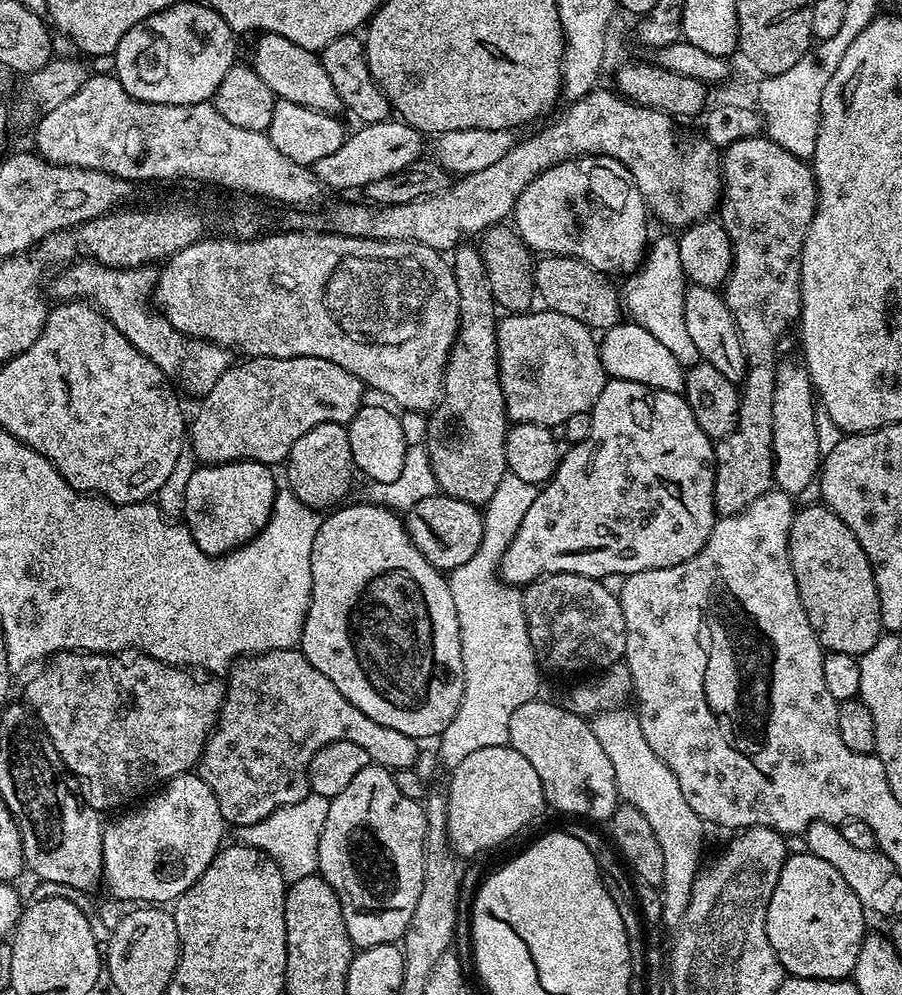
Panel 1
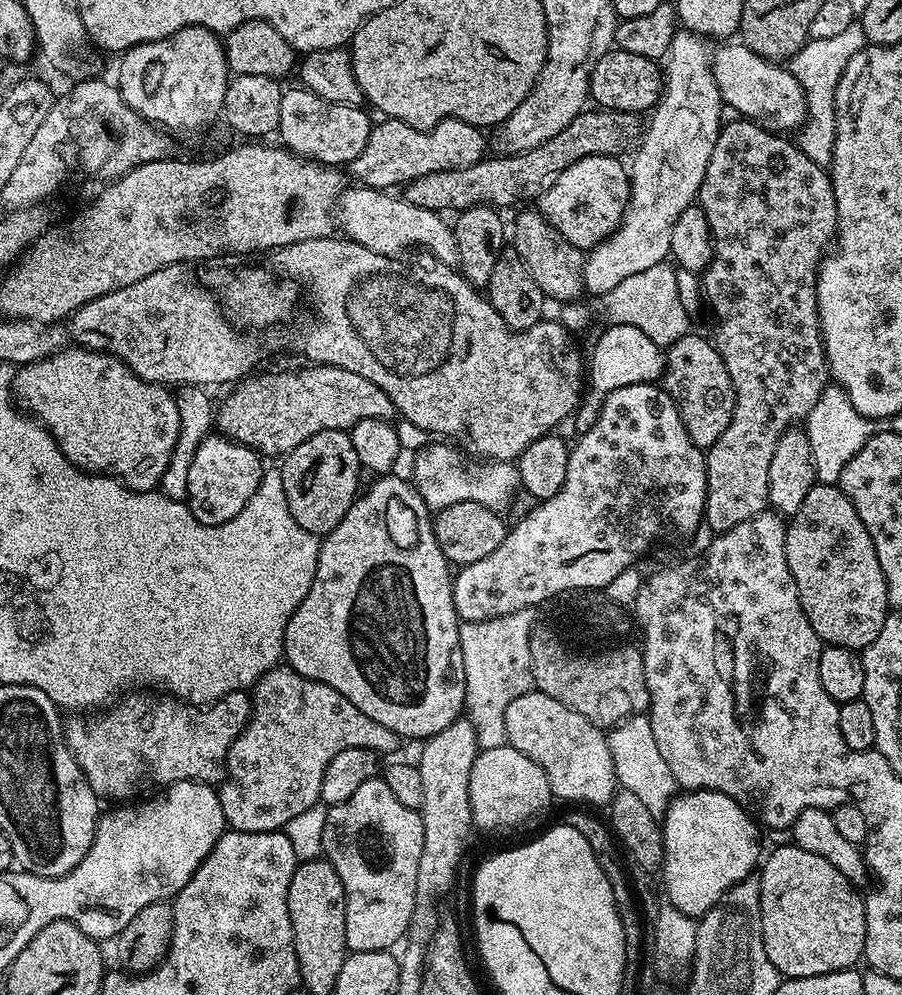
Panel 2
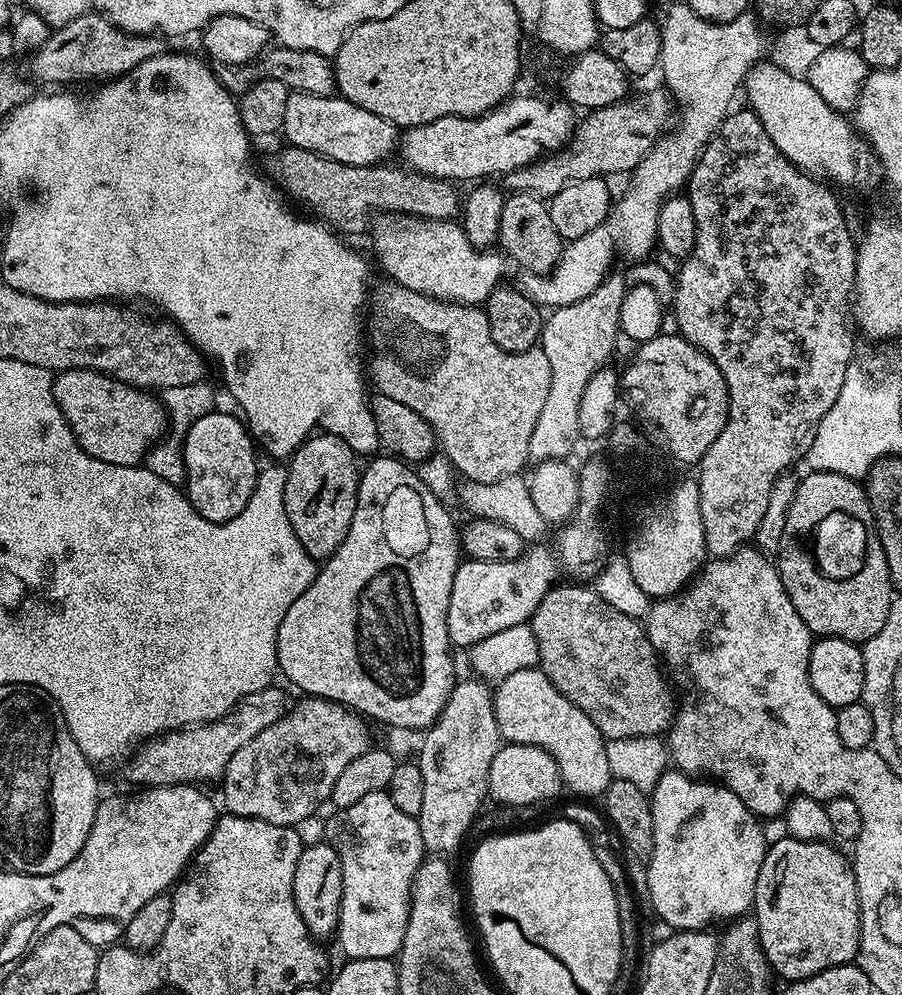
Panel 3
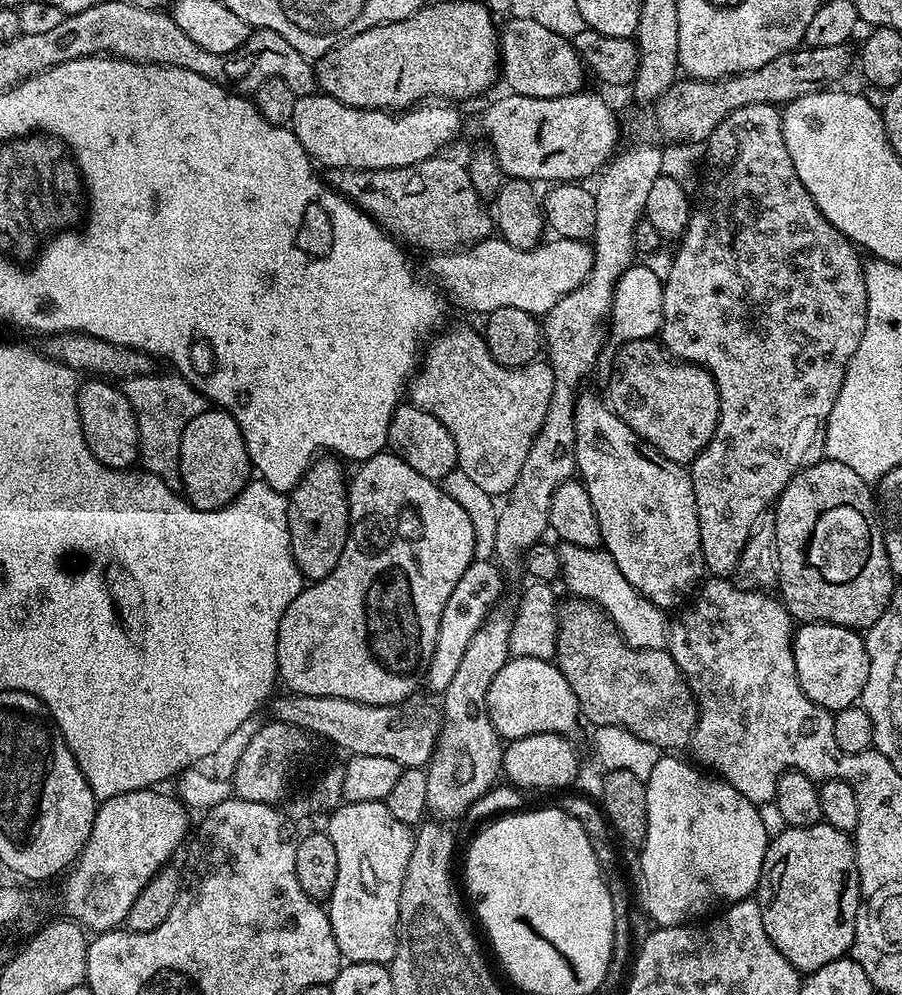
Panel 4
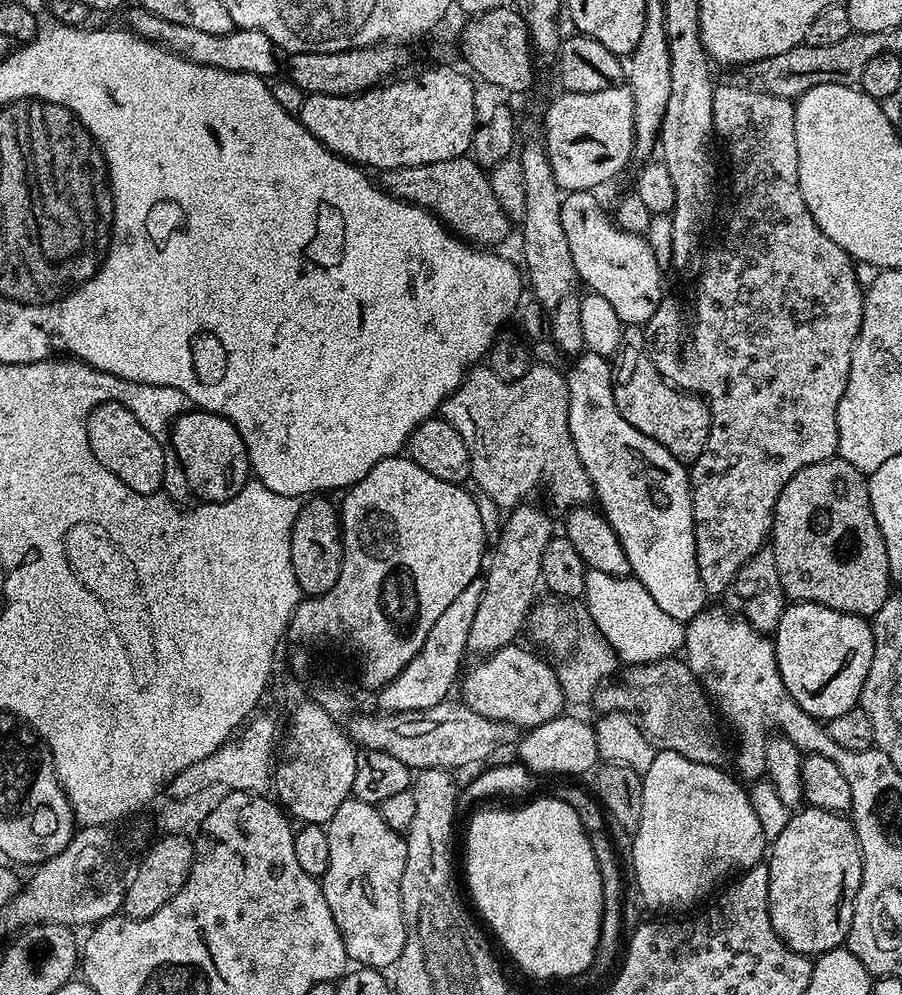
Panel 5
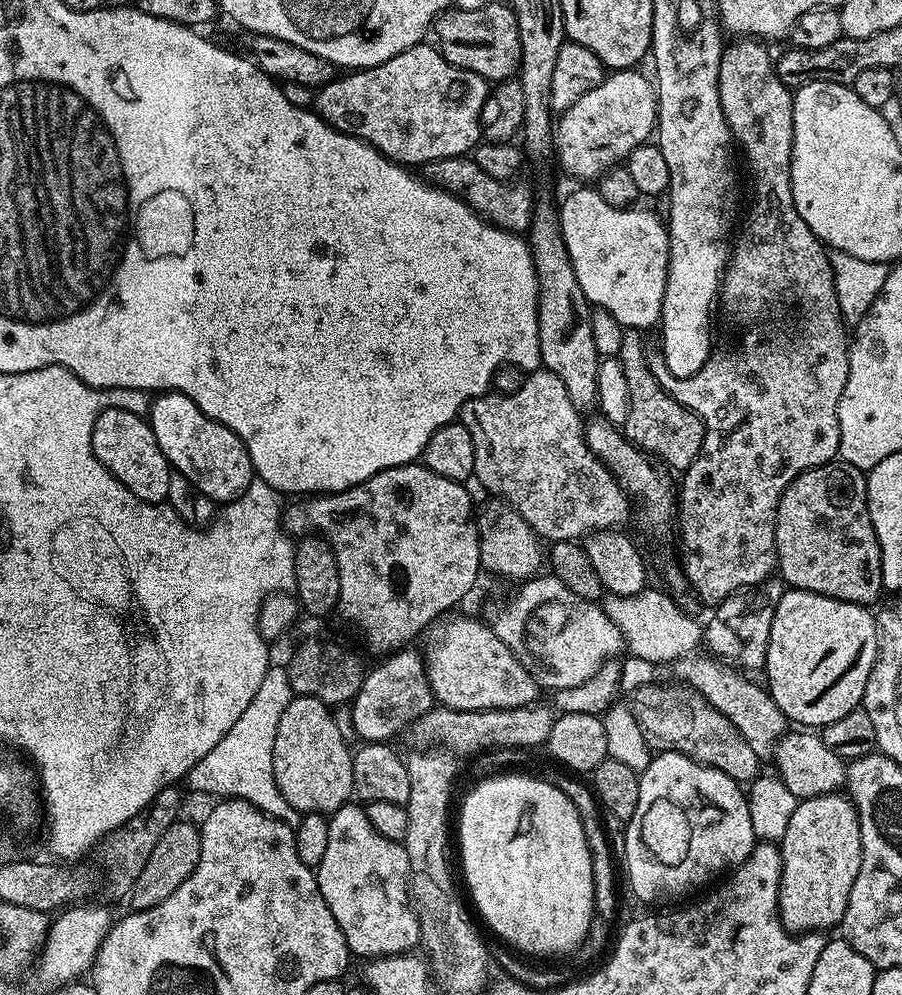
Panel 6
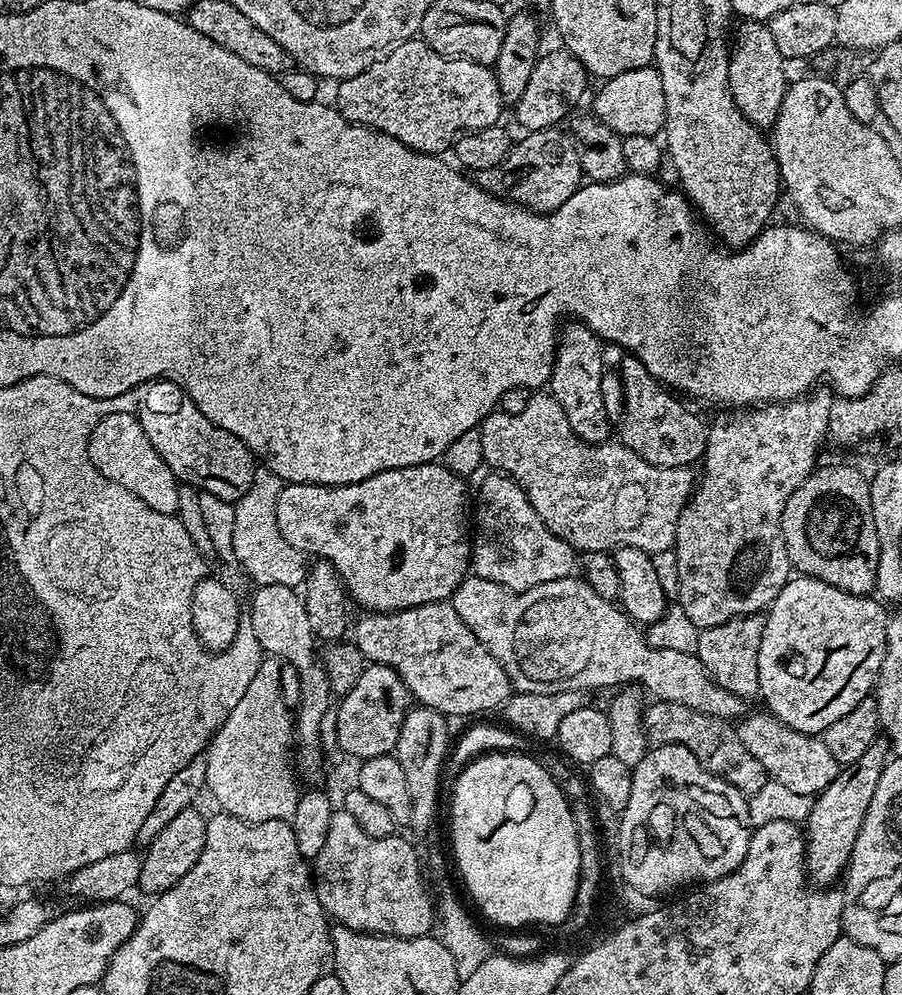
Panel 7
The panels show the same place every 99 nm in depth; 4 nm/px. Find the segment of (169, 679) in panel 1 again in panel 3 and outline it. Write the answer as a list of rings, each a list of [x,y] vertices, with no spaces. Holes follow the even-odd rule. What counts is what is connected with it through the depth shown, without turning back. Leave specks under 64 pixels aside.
[[[269,686],[246,694],[225,716],[208,724],[193,724],[191,728],[165,732],[163,736],[153,736],[151,740],[143,741],[127,757],[129,782],[140,784],[136,786],[160,788],[164,784],[200,786],[205,783],[203,780],[223,781],[230,758],[234,758],[234,754],[238,754],[246,742],[258,738],[266,726],[274,726],[274,722],[288,712],[290,699],[282,689],[276,687]]]

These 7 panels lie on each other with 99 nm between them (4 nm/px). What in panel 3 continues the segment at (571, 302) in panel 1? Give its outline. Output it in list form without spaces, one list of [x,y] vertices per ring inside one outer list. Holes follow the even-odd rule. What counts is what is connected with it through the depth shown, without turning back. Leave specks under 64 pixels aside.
[[[513,192],[505,195],[502,206],[499,247],[511,263],[513,260],[518,267],[525,268],[525,273],[534,276],[547,276],[560,261],[560,253],[564,251],[565,246],[565,241],[560,240],[560,232],[556,229],[555,218],[544,204],[547,203],[539,196]]]

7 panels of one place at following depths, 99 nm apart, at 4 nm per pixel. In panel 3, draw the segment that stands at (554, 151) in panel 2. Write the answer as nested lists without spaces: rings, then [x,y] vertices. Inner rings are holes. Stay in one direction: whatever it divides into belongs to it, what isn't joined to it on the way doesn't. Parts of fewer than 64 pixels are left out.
[[[657,86],[641,96],[635,94],[617,104],[591,109],[584,121],[575,125],[572,139],[563,148],[522,166],[503,177],[503,187],[509,193],[525,192],[531,196],[549,198],[559,192],[568,192],[574,182],[586,178],[609,178],[615,172],[631,173],[646,158],[646,154],[674,120],[674,101],[663,87]]]

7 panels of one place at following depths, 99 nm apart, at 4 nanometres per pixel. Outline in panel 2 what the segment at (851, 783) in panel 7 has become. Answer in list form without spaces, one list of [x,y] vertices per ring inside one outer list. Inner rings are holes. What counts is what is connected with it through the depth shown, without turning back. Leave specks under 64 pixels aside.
[[[790,843],[773,847],[772,853],[765,855],[758,872],[760,882],[760,917],[762,918],[762,942],[766,946],[766,958],[774,962],[781,977],[817,976],[840,972],[861,963],[866,942],[866,914],[864,896],[857,885],[851,884],[838,869],[830,866],[826,858],[810,854],[798,845]]]

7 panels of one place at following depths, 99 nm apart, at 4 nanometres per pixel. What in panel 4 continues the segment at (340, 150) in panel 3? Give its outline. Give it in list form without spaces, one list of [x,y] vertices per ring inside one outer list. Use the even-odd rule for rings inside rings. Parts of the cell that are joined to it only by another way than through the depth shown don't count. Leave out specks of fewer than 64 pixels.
[[[313,94],[297,96],[294,102],[294,118],[291,130],[302,142],[306,154],[311,156],[317,165],[325,169],[333,168],[397,168],[410,166],[414,162],[422,162],[426,158],[437,155],[460,132],[460,112],[452,102],[425,102],[407,110],[366,110],[351,108],[338,102],[333,96]]]

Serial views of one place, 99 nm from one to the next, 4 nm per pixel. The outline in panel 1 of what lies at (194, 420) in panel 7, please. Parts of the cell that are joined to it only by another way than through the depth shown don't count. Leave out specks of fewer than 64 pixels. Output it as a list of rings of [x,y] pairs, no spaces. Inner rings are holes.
[[[239,460],[233,464],[197,466],[194,474],[190,474],[182,520],[203,552],[211,556],[225,556],[264,529],[278,491],[272,472],[267,464]]]

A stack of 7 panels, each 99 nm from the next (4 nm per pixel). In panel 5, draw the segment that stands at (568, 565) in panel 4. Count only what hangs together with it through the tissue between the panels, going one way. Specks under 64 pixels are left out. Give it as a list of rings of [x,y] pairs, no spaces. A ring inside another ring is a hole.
[[[589,569],[582,600],[594,624],[625,665],[649,664],[673,657],[683,649],[683,623],[661,610],[645,586],[632,576],[616,576]]]

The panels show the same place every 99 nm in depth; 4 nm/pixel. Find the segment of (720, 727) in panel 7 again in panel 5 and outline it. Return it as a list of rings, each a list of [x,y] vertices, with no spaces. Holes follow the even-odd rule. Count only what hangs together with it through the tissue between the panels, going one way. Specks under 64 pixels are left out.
[[[667,658],[625,667],[615,679],[601,687],[594,704],[600,707],[601,713],[627,712],[661,752],[682,754],[682,758],[699,764],[721,763],[724,748],[720,745],[717,713],[708,693],[683,659]]]

